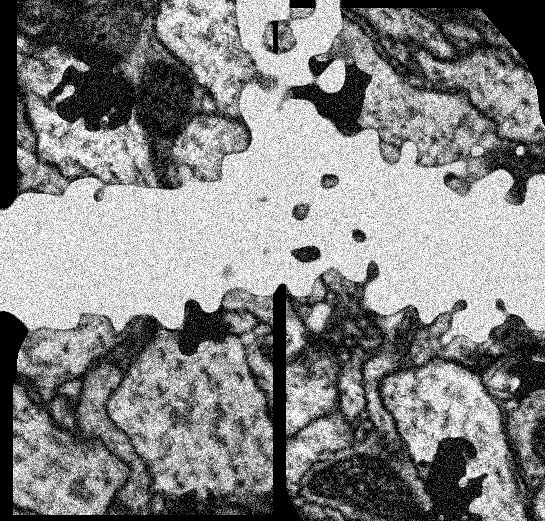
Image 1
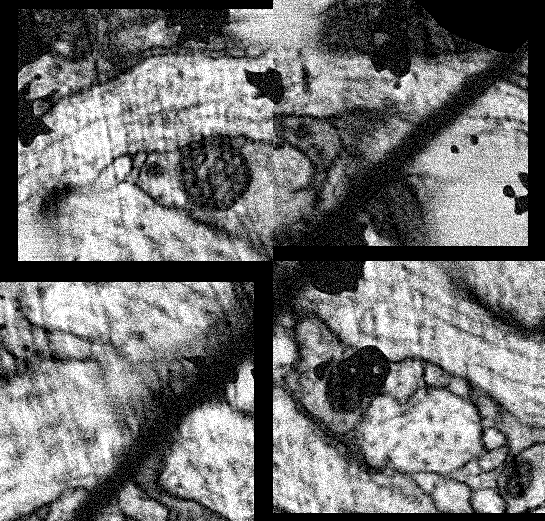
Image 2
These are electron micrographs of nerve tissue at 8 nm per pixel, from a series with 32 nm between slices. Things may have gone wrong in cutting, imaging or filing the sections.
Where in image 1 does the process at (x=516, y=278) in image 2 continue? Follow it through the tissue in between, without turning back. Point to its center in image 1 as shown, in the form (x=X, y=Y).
(x=214, y=169)

